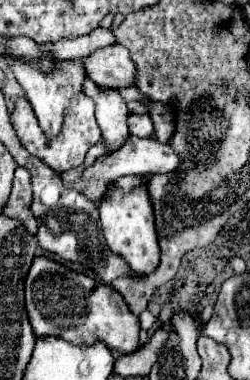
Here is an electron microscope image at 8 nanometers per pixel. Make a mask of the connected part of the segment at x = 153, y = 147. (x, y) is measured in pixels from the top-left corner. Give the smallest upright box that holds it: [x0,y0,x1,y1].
[84,136,182,180]

